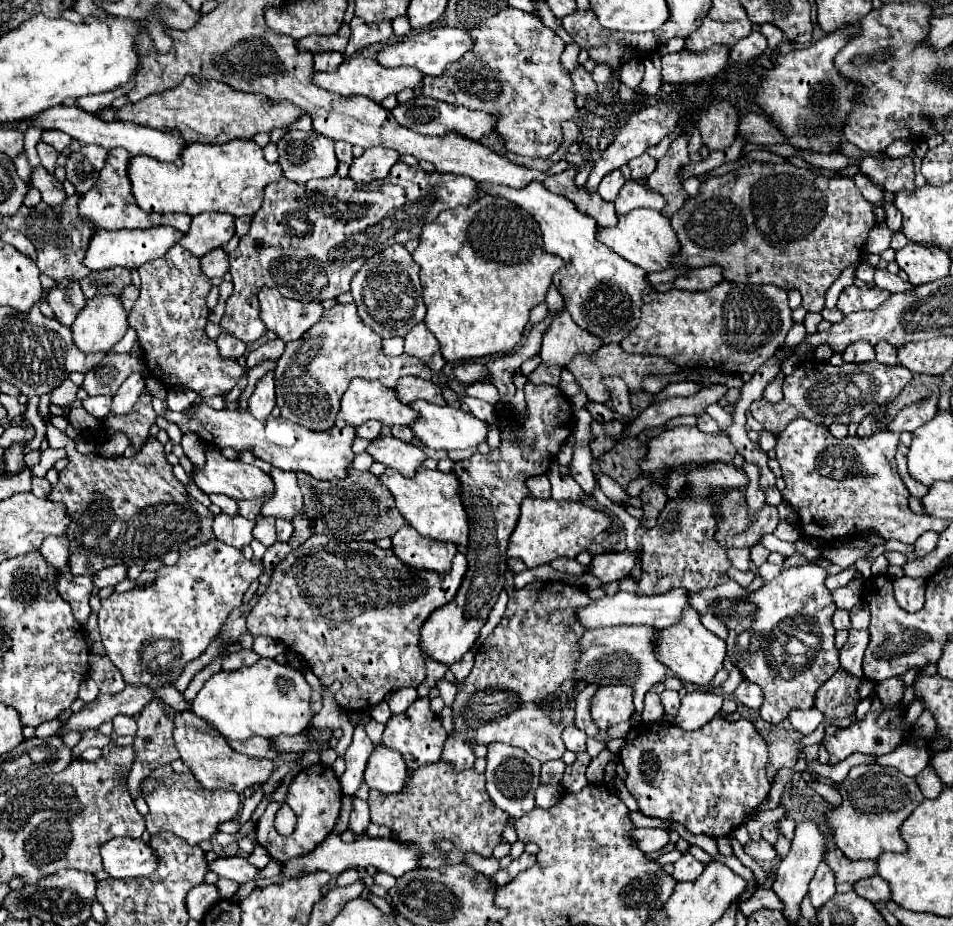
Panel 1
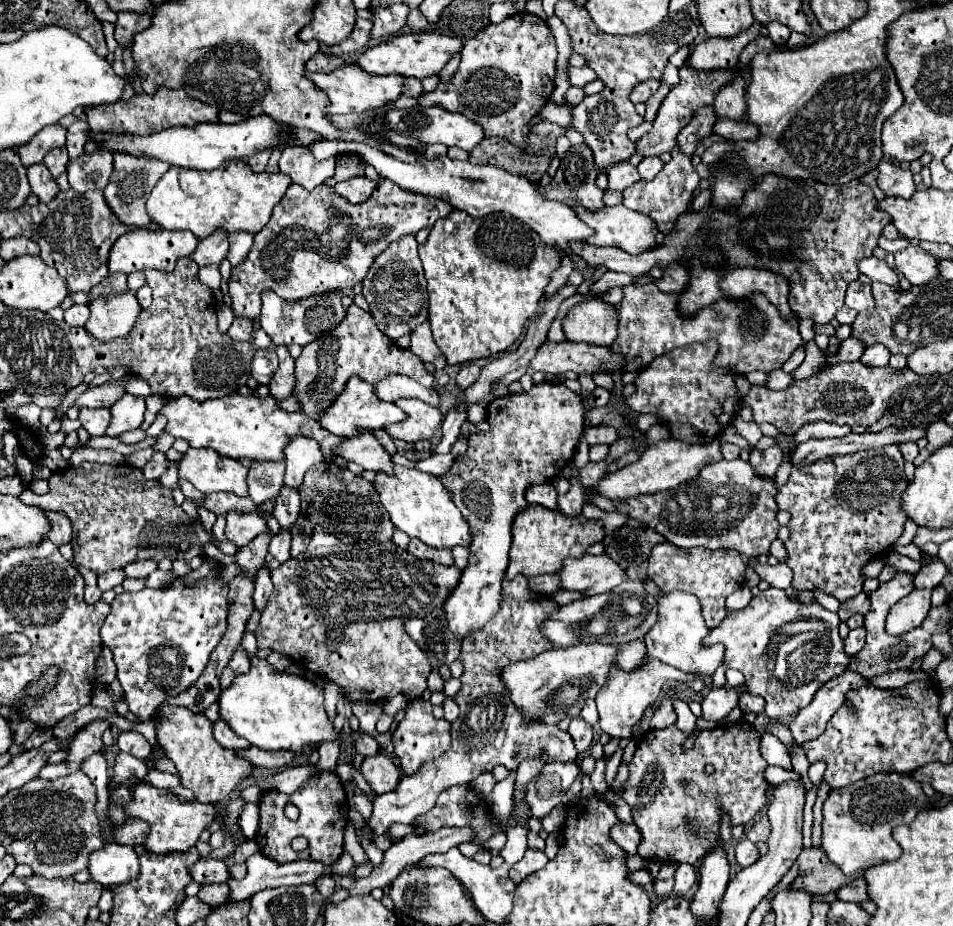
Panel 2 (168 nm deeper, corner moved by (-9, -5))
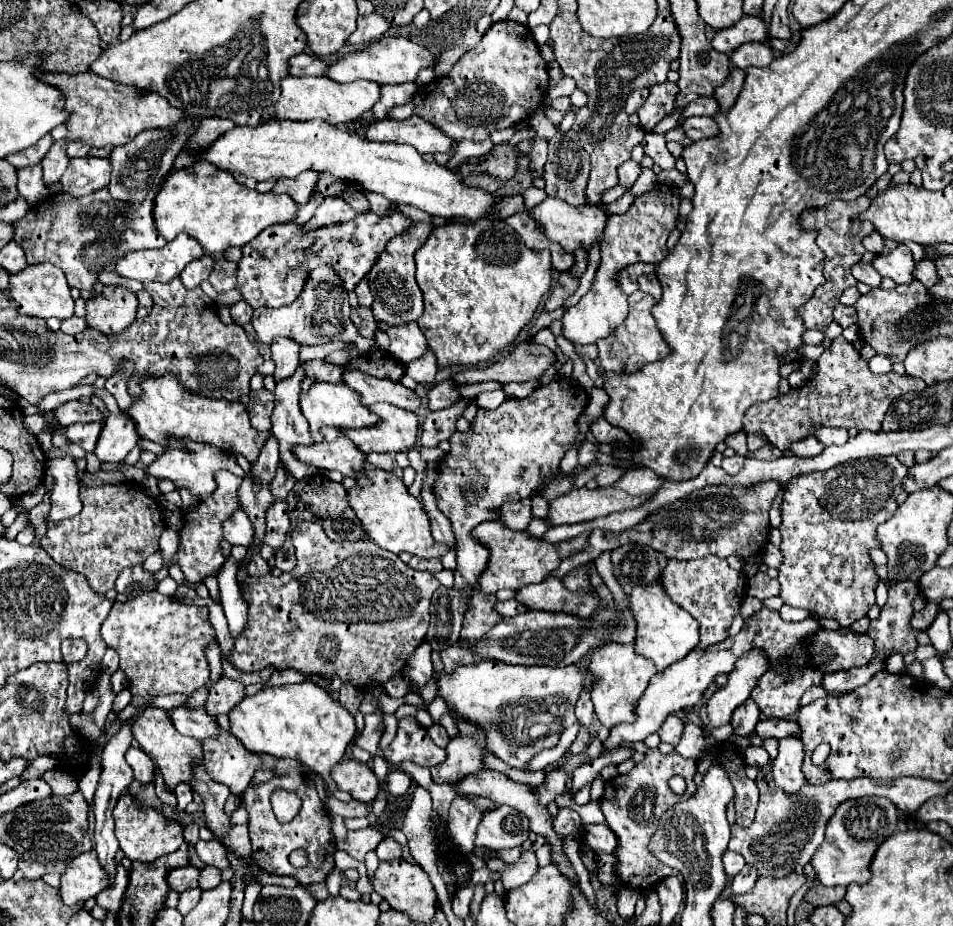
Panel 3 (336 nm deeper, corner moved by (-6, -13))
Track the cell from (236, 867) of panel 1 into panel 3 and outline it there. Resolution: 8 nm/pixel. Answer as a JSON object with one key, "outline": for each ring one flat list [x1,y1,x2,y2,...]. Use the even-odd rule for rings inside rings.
{"outline":[[179,867,175,871,169,871,167,875,167,885,181,893,181,891,187,891,191,887,197,887,197,879,199,879,199,869,195,867]]}

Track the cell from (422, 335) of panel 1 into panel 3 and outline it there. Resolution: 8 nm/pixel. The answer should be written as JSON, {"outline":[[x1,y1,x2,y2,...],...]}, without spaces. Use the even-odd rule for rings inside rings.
{"outline":[[381,323,381,327,391,339,389,353,401,363,409,363,425,353,427,339,417,323,403,323,399,327,387,327,387,323]]}

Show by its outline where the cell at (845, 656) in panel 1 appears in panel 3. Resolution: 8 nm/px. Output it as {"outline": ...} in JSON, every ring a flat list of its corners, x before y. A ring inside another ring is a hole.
{"outline":[[761,719,755,727,755,733,761,739,783,739,787,735,801,733,801,727,793,719]]}

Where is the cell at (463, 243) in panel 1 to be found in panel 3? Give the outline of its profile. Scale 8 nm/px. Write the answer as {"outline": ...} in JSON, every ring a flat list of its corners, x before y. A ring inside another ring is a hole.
{"outline":[[471,221,471,223,451,223,451,225,441,225,435,227,433,233,429,235,427,243,415,251,415,265,417,265,417,283,423,291,423,315,417,319,417,325,421,327,429,349,435,351,439,367,451,367,451,365,475,365,479,361,487,361,491,359,495,353,499,353,501,349,505,349,509,343,513,343,513,339,519,335,519,331,533,319,543,295,549,291,551,287,551,253,549,249,537,251,537,249,529,249,525,247,523,239,505,223,505,221]]}

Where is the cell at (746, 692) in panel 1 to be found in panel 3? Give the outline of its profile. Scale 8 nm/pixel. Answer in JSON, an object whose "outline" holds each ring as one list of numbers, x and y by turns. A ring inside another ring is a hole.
{"outline":[[747,699,747,703,739,705,733,713,733,729,735,729,735,735,749,735,755,731,755,725,759,721,759,707,755,705,753,699]]}

